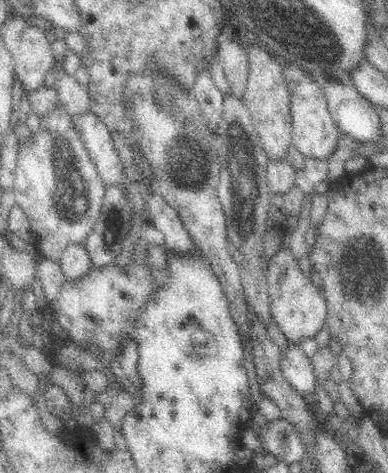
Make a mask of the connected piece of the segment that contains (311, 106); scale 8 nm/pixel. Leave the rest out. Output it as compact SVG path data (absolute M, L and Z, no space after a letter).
M286 66L284 76L291 94L290 114L292 125L291 145L298 149L304 158L328 160L341 146L342 134L337 129L331 112L327 107L327 98L311 74L306 74L298 66Z

